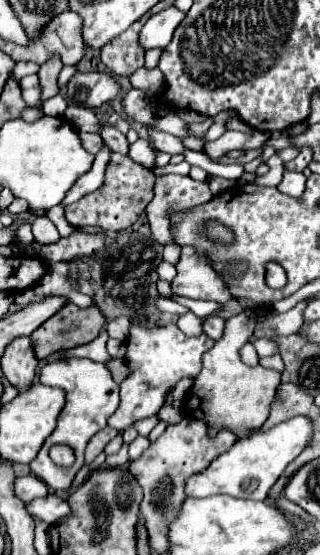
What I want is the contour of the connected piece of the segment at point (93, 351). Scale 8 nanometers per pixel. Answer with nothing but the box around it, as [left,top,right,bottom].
[60,331,110,363]

